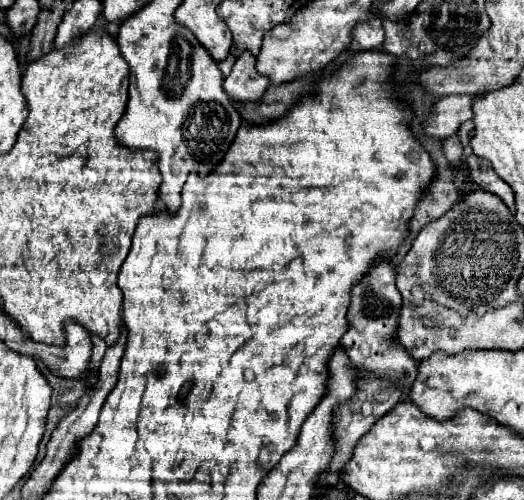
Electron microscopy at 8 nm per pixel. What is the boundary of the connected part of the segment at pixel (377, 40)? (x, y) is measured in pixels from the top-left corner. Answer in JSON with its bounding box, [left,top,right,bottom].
[354,18,384,50]

